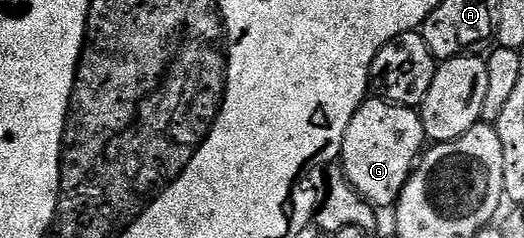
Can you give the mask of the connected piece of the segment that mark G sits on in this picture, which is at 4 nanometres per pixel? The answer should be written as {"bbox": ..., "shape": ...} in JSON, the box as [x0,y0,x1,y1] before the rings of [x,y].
{"bbox":[340,97,427,209],"shape":[[[367,97],[360,109],[356,109],[344,133],[340,166],[350,186],[371,207],[390,209],[397,204],[398,194],[410,179],[410,172],[414,170],[427,143],[422,116],[415,108]]]}

